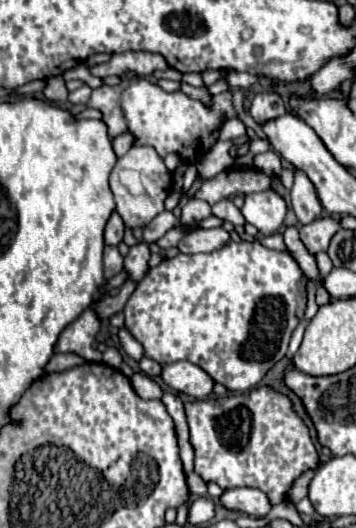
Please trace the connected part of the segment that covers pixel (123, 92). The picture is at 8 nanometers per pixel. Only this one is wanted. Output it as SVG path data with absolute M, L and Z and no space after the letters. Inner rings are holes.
M132 77L114 87L102 85L94 89L88 107L102 113L102 121L106 123L110 137L118 137L124 131L130 131L130 135L134 137L134 145L150 145L160 157L176 153L186 163L198 163L202 155L216 145L222 125L238 117L230 91L212 95L210 105L204 105L202 101L192 99L182 91L166 93L144 77Z

